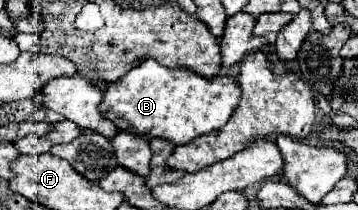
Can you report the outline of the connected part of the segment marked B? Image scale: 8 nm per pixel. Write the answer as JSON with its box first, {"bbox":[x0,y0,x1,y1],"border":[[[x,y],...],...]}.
{"bbox":[100,58,240,144],"border":[[[146,58],[126,76],[108,86],[100,112],[120,130],[132,130],[146,138],[166,138],[174,144],[188,144],[202,134],[222,128],[236,110],[240,92],[236,78],[204,78],[190,68],[168,68]]]}

